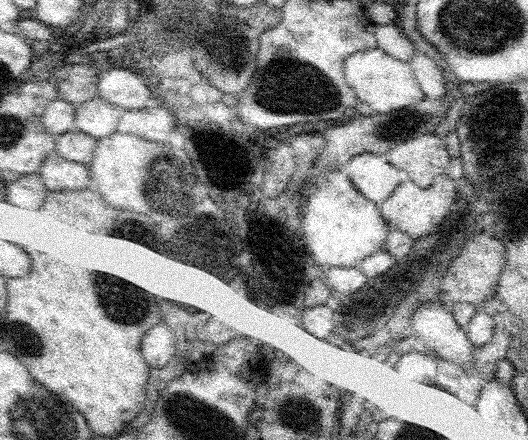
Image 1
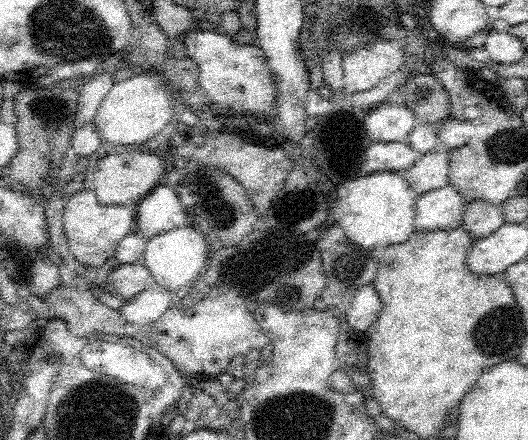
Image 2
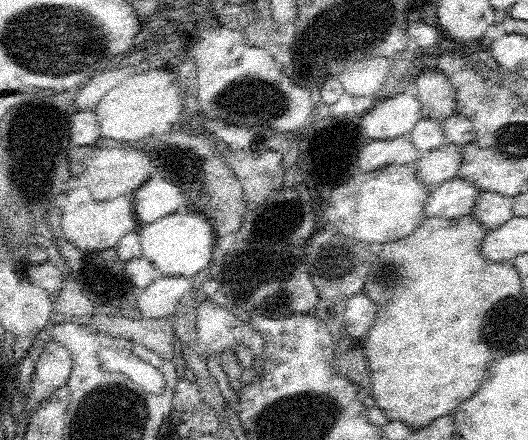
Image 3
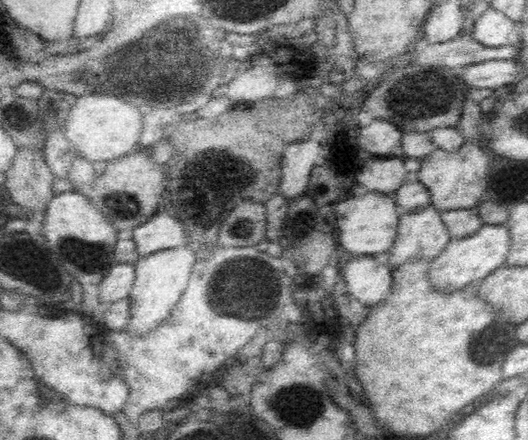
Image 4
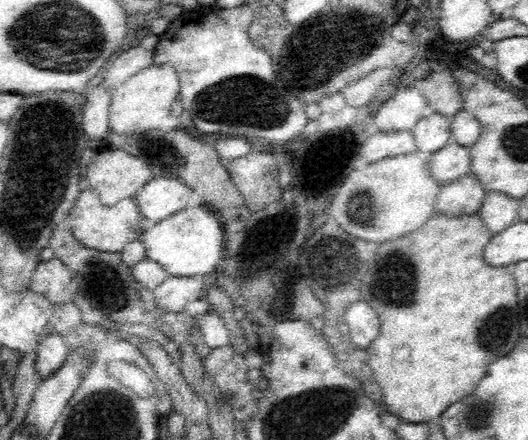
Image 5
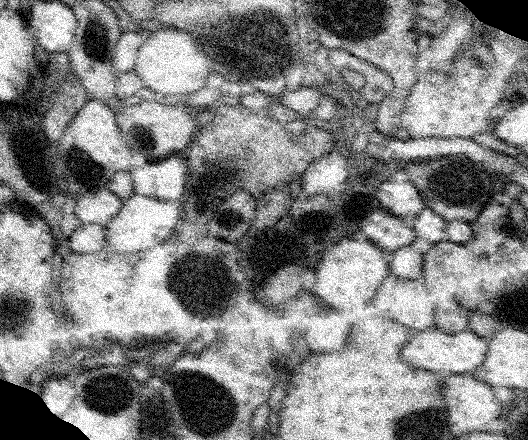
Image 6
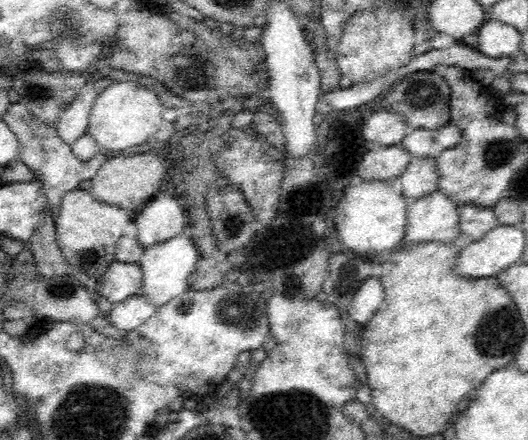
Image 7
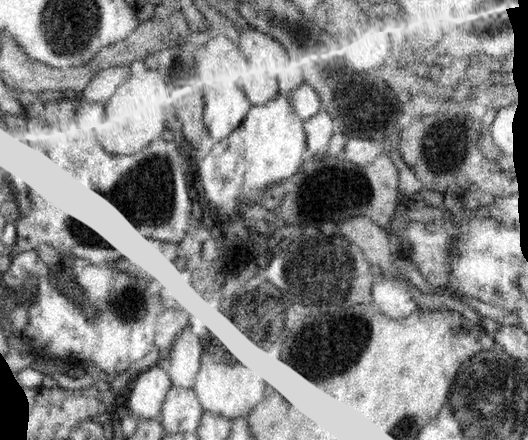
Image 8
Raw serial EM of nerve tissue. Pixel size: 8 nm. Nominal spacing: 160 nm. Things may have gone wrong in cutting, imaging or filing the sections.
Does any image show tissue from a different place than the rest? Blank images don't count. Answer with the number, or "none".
none

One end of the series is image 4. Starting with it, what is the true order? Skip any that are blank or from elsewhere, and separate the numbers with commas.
4, 6, 7, 2, 3, 5, 1, 8

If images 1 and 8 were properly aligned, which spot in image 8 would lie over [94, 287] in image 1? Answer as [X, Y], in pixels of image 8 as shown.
[338, 366]

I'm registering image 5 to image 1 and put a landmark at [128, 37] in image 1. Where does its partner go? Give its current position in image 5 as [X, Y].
[405, 51]

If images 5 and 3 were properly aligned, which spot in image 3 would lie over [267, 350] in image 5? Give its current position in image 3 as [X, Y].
[263, 349]

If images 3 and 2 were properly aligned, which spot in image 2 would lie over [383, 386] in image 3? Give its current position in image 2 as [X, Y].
[387, 386]

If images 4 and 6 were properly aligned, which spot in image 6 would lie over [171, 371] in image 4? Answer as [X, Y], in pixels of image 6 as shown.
[108, 312]

